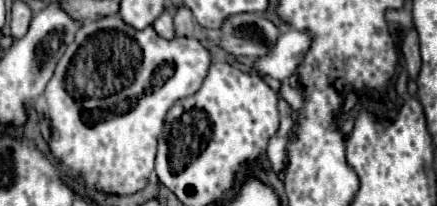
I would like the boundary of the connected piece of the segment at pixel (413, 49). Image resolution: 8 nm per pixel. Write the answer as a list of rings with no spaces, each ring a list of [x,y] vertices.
[[[409,29],[403,37],[403,45],[401,45],[405,63],[407,63],[407,71],[411,79],[417,79],[419,69],[421,69],[421,57],[419,57],[419,39],[415,29]]]

